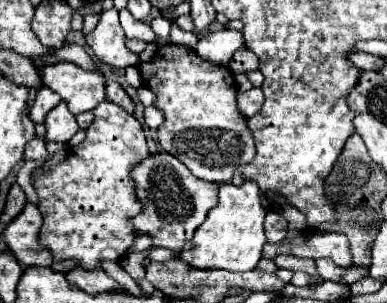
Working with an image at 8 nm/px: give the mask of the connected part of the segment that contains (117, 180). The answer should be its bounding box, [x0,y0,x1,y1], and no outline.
[33,102,149,270]

